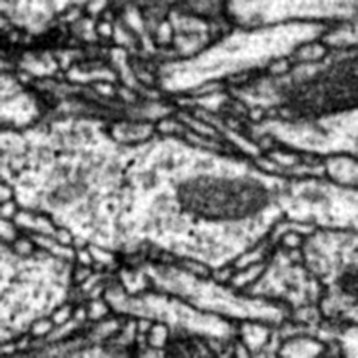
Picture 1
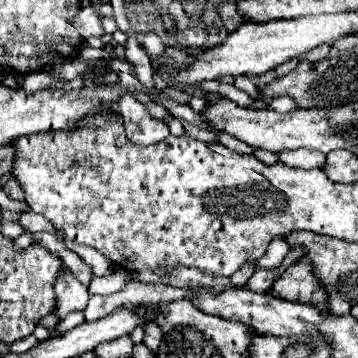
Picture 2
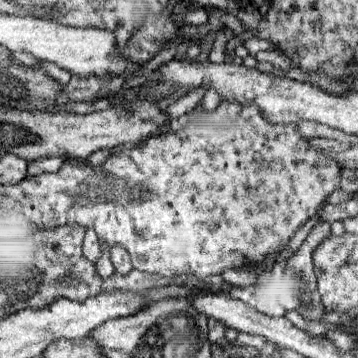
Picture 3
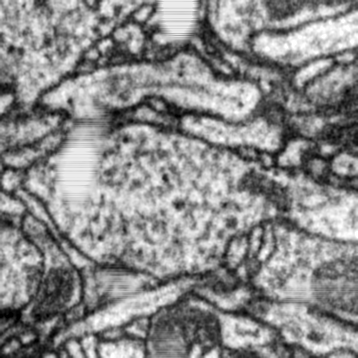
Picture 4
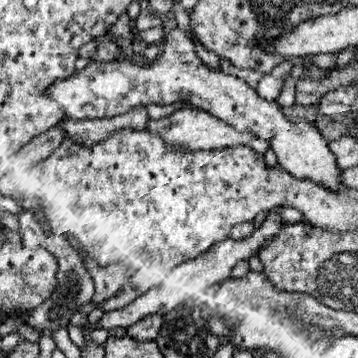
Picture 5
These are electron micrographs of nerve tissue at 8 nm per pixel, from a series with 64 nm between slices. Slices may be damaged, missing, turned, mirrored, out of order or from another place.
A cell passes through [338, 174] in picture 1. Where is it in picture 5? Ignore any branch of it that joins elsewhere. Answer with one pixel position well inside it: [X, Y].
[347, 152]

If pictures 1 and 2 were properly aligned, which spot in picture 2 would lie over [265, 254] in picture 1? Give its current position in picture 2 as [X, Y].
[280, 262]

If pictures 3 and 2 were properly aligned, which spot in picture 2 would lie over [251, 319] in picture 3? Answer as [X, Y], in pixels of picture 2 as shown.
[113, 324]

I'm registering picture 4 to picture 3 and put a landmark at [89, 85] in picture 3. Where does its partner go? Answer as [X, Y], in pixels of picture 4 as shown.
[268, 85]

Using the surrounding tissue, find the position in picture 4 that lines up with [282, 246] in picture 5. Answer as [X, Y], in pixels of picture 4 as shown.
[280, 253]

